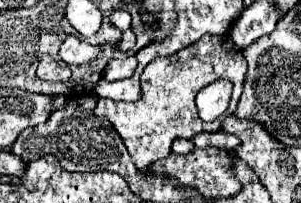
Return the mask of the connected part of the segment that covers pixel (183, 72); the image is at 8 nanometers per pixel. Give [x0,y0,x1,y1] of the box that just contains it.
[94,35,246,169]

